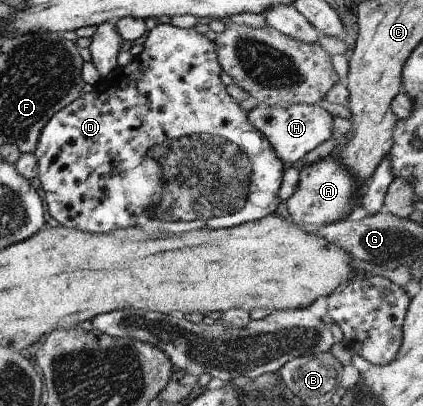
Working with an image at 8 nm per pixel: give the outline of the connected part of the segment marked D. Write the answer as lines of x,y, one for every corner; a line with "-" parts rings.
170,23
157,24
144,36
142,51
134,61
125,67
116,66
112,72
97,82
92,91
75,98
70,104
58,110
41,128
33,155
36,158
36,176
41,184
42,199
46,202
49,217
54,218
59,225
71,229
87,233
106,233
132,226
138,226
148,232
230,228
272,215
281,201
278,198
278,189
284,165
276,158
268,140
248,122
245,112
226,92
224,84
220,81
221,68
216,60
213,42
194,29
181,29

